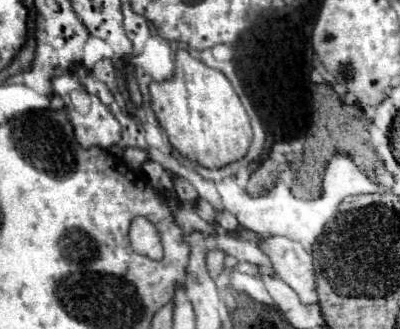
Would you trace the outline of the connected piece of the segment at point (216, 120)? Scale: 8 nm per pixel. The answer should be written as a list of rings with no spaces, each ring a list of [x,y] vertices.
[[[188,50],[176,52],[176,68],[170,80],[150,84],[150,102],[170,144],[184,158],[204,168],[222,168],[246,156],[252,142],[252,126],[240,98],[220,70],[206,66],[190,56]]]

